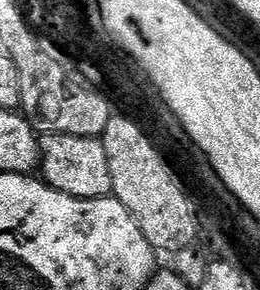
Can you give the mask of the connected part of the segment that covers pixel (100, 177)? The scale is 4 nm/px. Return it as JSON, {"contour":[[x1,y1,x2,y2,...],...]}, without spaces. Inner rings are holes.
{"contour":[[56,132,40,135,38,171,49,187,61,190,70,196,96,200,102,196,112,195,113,178,109,174,109,157,105,155,102,139,93,136,74,136,73,134,57,134]]}

